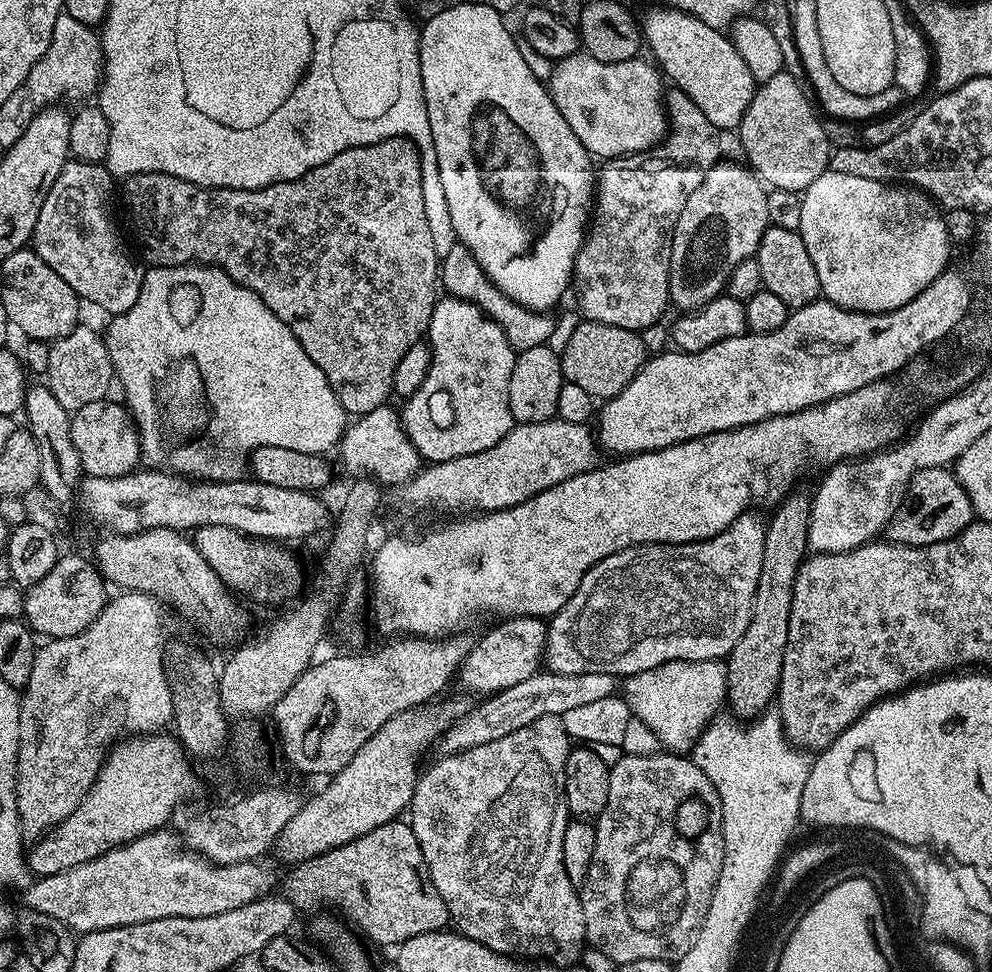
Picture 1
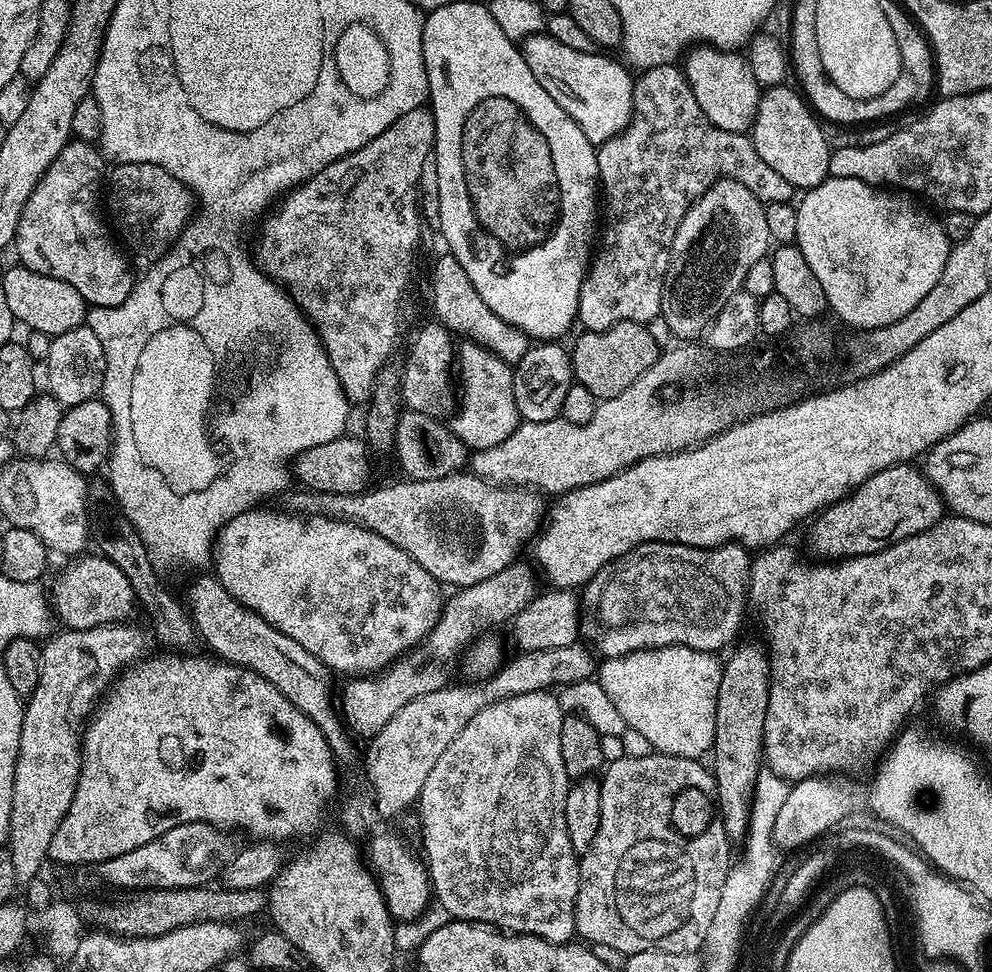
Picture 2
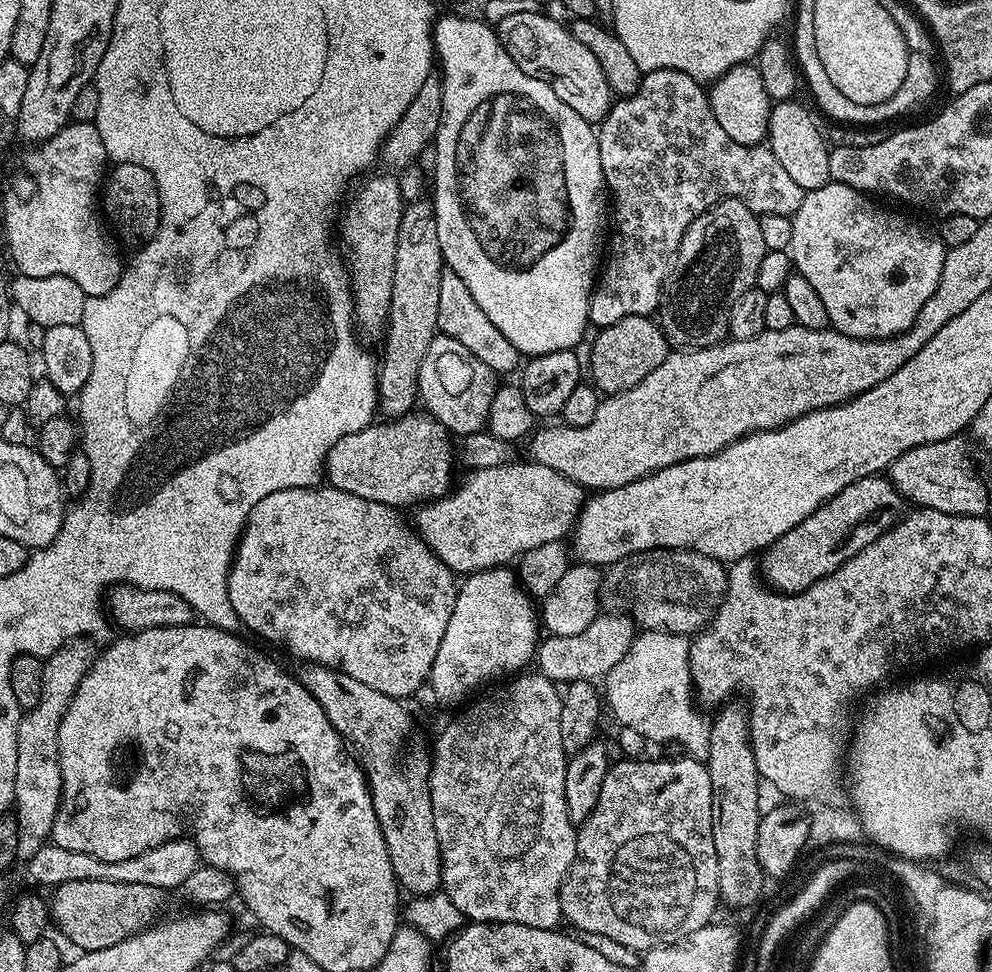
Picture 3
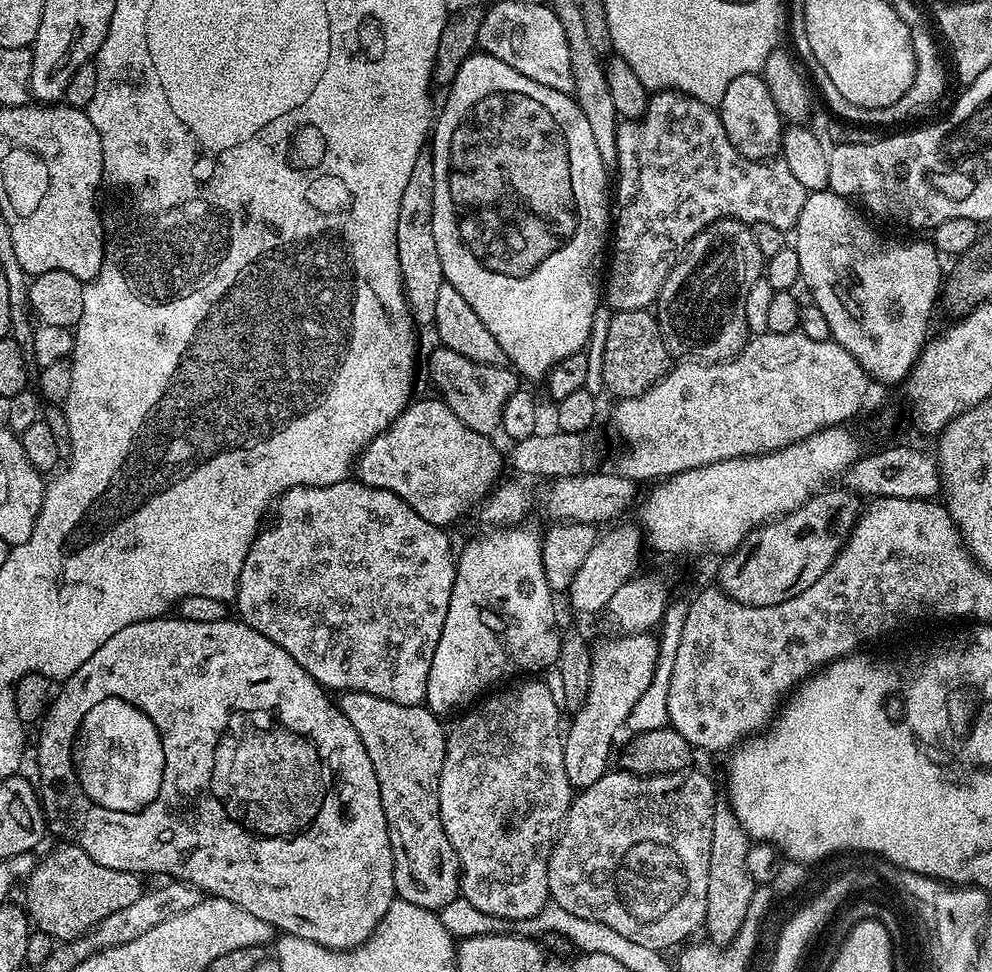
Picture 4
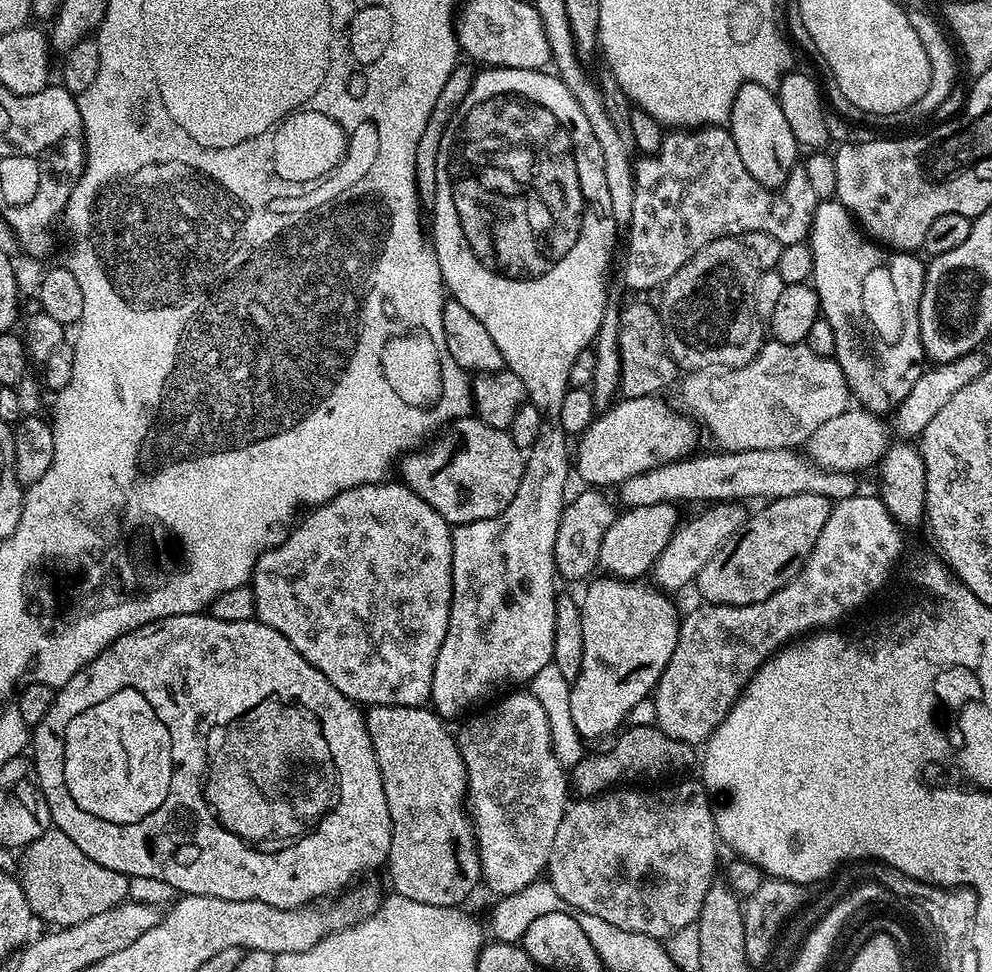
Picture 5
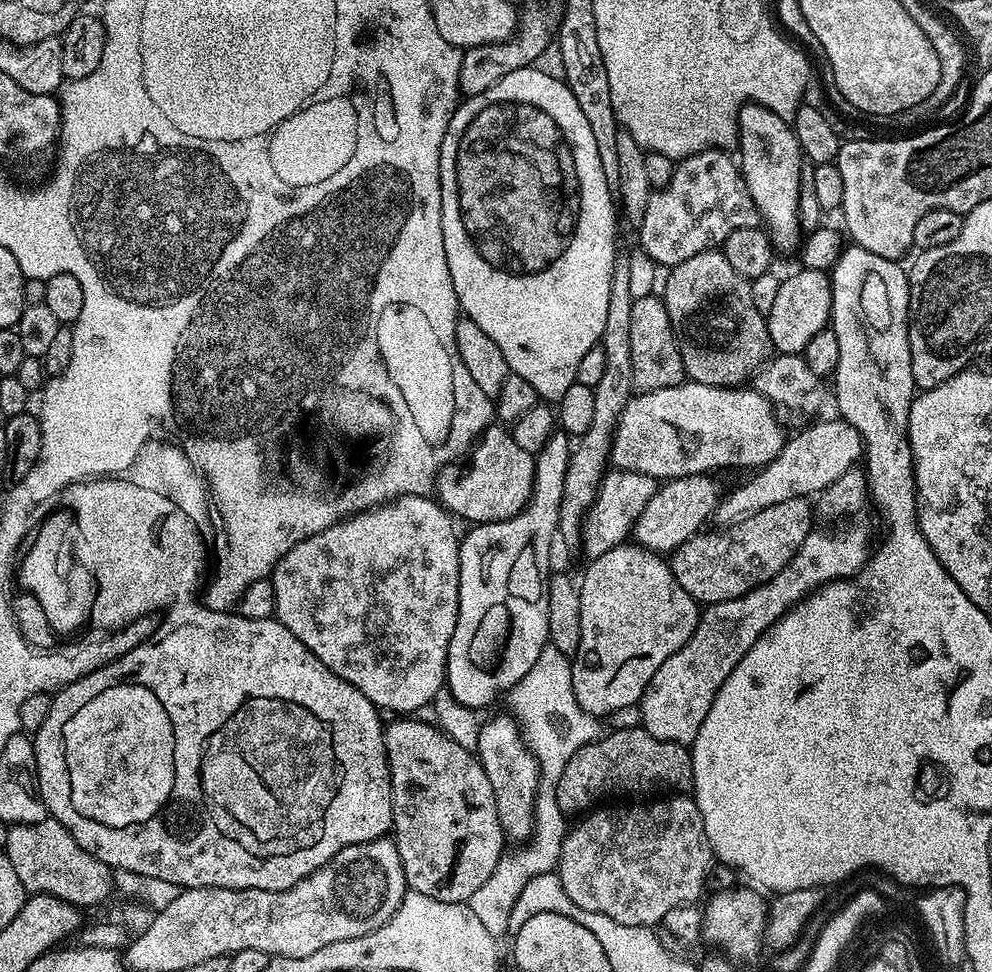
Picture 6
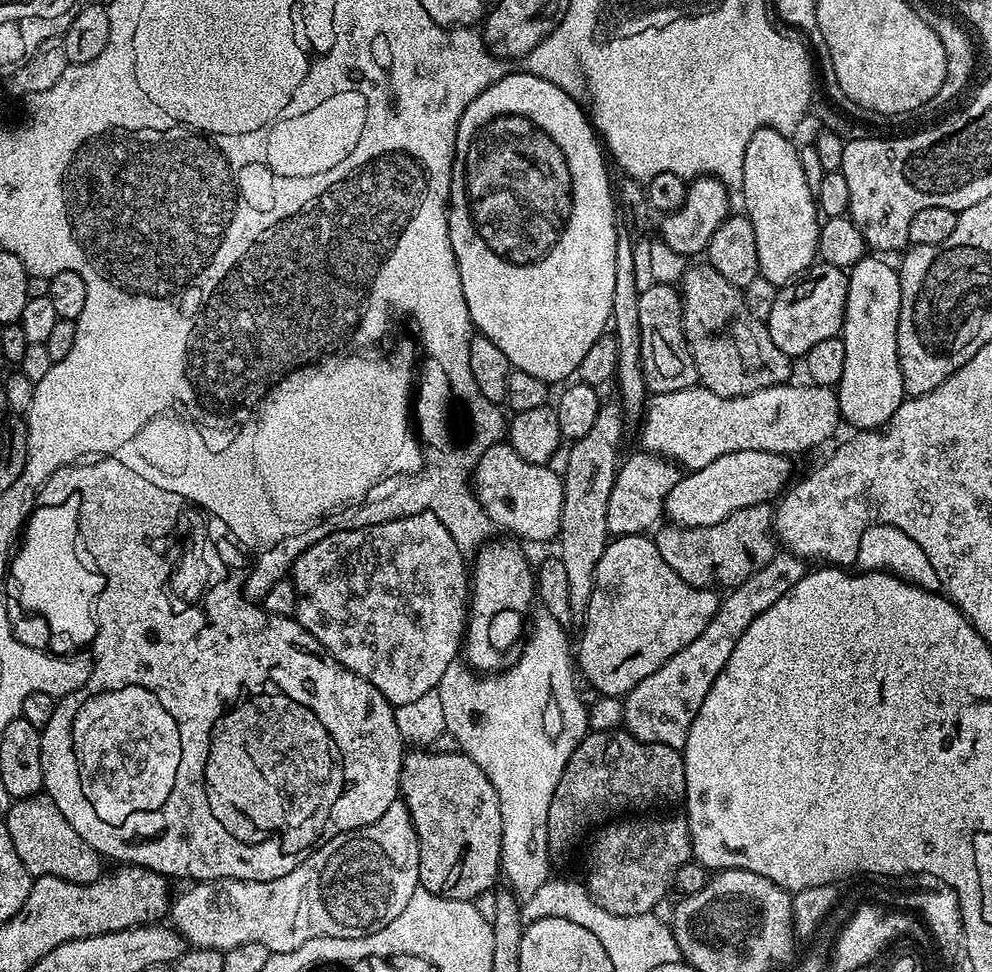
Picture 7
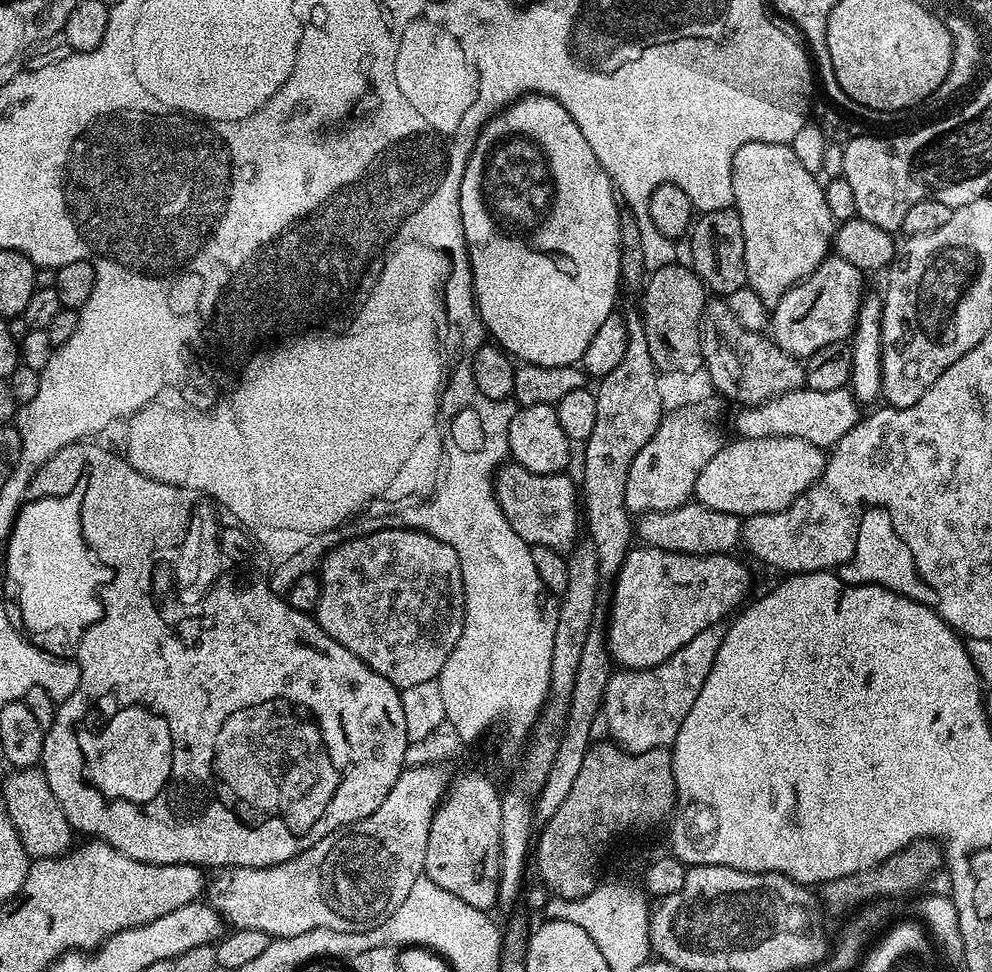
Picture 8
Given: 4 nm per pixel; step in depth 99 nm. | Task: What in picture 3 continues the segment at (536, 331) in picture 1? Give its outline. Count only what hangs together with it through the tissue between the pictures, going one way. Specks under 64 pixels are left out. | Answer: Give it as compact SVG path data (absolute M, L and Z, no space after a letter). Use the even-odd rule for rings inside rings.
M451 270L441 274L437 326L443 335L454 338L454 342L462 342L462 346L466 346L466 350L470 350L478 362L486 362L494 373L515 373L521 367L522 353L516 349L514 342L510 342L510 338L506 338L506 334L502 334L502 330L498 330L498 326L494 326L494 322L490 322L490 318L486 318L482 306L474 302L474 294L470 294L466 282L462 282L462 278Z

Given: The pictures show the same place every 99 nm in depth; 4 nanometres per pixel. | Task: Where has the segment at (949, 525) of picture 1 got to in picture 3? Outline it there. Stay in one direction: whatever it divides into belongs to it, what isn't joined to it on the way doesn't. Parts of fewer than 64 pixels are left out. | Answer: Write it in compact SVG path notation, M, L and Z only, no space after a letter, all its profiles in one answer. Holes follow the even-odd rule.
M887 475L858 478L858 482L846 486L846 490L830 498L818 510L814 510L810 518L798 522L794 530L786 530L782 538L764 549L763 579L778 592L804 592L814 586L814 582L841 568L846 561L854 558L854 554L866 550L870 542L882 538L882 534L889 532L892 526L902 519L905 508L904 497L892 485Z

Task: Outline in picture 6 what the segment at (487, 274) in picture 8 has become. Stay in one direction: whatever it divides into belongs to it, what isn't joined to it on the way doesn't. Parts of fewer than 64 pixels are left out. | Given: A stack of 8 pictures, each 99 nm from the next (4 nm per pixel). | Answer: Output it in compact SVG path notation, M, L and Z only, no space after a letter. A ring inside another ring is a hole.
M531 66L514 70L513 73L506 74L504 78L494 82L489 89L483 90L477 96L467 97L457 107L456 111L448 117L448 129L442 138L442 146L440 147L440 189L442 190L442 242L446 246L446 266L450 270L450 282L454 282L454 294L456 295L456 301L460 303L461 313L467 319L478 322L478 326L482 326L482 331L497 344L498 350L502 350L511 375L526 378L526 382L530 382L530 386L534 386L536 395L541 401L559 402L562 394L566 394L566 390L570 390L570 386L576 383L578 366L582 363L584 355L592 348L597 347L603 338L603 331L606 327L606 312L610 303L611 276L618 249L618 242L616 242L616 214L618 218L618 208L614 203L614 192L606 182L606 174L602 174L602 158L598 158L598 146L594 143L594 134L590 130L590 125L586 122L586 117L583 116L582 109L578 107L574 94L570 94L568 85L564 83L563 79L559 75L551 76L550 73L543 72L540 66Z

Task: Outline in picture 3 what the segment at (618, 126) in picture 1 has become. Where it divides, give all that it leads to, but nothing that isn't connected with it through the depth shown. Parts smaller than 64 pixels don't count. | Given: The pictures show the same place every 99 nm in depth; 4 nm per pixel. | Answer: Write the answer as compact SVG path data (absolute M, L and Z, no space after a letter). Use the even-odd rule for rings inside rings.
M543 11L510 14L498 24L498 35L506 54L526 74L546 82L570 110L578 110L582 118L590 122L599 122L612 109L614 93L602 66L578 38L567 27L556 20L543 16Z

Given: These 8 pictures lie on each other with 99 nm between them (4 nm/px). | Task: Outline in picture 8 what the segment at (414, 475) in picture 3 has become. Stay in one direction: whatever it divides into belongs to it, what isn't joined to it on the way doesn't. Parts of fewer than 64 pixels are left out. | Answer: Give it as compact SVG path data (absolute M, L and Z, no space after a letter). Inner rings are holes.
M515 462L501 463L494 477L496 501L500 515L514 526L514 534L529 546L541 544L555 552L568 554L576 547L576 512L578 516L578 484L564 472L538 474Z

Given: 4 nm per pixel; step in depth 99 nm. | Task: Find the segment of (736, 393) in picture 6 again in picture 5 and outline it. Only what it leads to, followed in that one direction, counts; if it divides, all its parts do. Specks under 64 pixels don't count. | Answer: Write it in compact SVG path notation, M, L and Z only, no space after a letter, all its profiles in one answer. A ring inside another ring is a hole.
M664 398L617 399L580 433L580 445L574 448L574 472L588 483L585 485L608 490L611 484L618 486L626 478L693 455L697 425L683 411L671 412L667 402L660 399Z

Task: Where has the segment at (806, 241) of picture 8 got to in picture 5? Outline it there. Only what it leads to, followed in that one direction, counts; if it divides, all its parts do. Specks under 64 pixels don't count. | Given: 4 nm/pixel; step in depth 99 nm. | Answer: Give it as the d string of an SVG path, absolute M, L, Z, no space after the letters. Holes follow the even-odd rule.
M743 84L732 103L728 124L745 173L751 179L753 176L764 190L780 189L792 169L797 167L798 145L782 114L782 106L775 91L761 84Z

